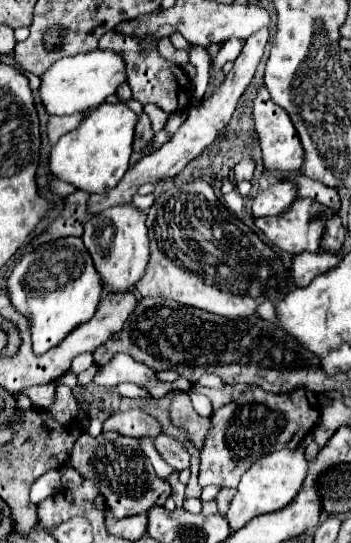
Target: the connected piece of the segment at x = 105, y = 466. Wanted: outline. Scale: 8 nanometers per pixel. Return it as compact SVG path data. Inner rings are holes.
M106 432L98 438L82 434L76 440L70 456L80 476L92 480L102 490L114 518L142 514L156 504L164 506L166 498L172 494L170 484L156 476L150 460L144 456L140 448L140 438L128 438L118 432Z

